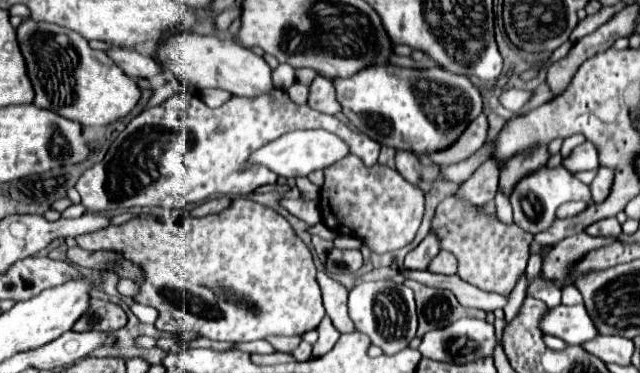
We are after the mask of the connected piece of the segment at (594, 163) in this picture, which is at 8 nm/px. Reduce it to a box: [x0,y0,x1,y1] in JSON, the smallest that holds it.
[562,141,598,173]

